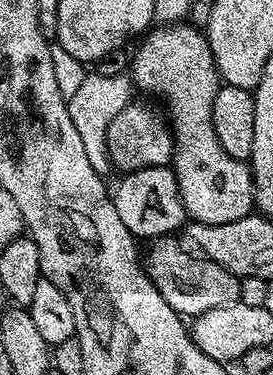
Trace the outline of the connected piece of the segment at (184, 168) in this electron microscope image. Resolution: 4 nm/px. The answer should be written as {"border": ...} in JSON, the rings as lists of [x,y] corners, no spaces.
{"border":[[[177,21],[171,25],[160,25],[149,30],[144,38],[139,40],[141,43],[136,55],[134,51],[131,56],[130,78],[137,92],[145,91],[148,95],[161,95],[165,105],[168,106],[166,115],[170,120],[172,139],[176,142],[172,150],[170,166],[176,173],[185,216],[192,223],[226,225],[230,221],[238,221],[242,217],[253,214],[256,186],[252,180],[251,166],[245,160],[230,157],[230,153],[222,149],[222,144],[218,141],[218,133],[214,133],[212,106],[214,97],[222,86],[222,80],[214,57],[210,53],[207,34],[191,22]]]}

